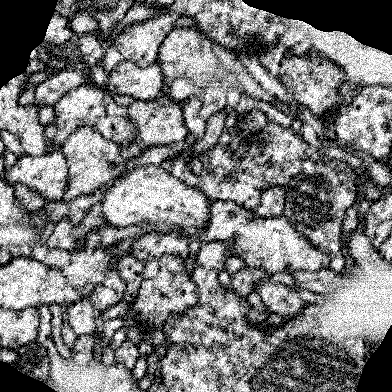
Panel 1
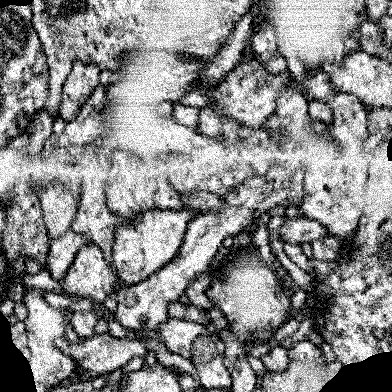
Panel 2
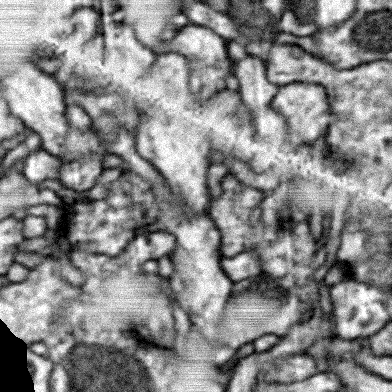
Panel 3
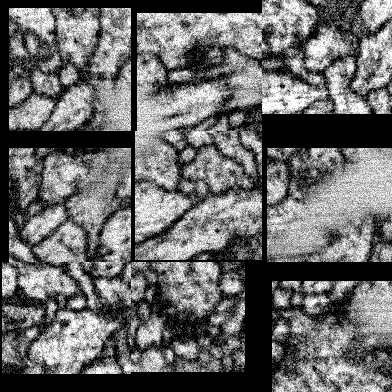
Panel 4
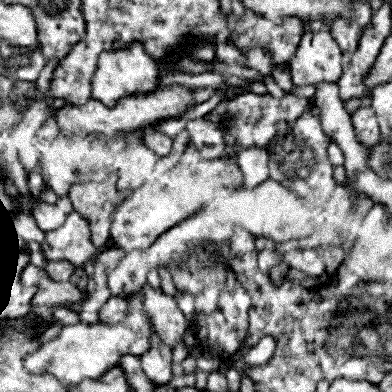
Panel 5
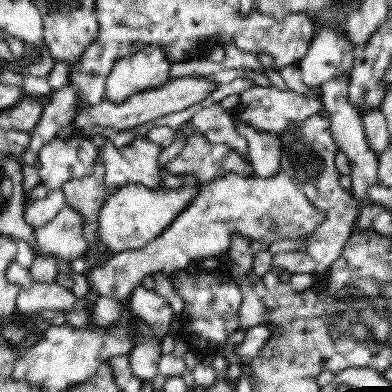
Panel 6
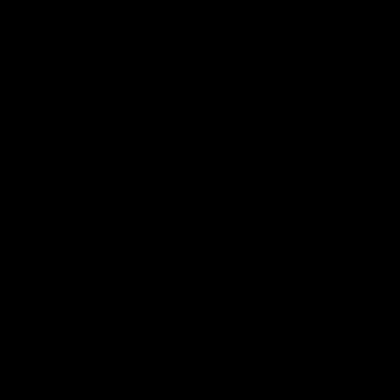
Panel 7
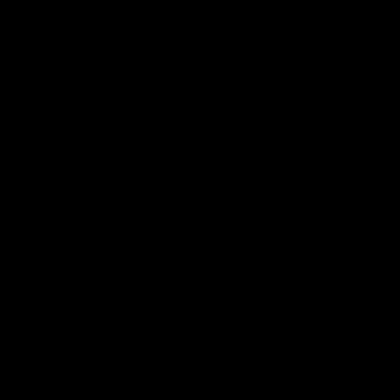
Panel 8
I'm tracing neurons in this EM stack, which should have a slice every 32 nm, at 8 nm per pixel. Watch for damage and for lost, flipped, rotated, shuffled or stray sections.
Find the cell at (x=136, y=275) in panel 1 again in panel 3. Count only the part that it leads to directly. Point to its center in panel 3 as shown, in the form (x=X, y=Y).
(x=108, y=176)

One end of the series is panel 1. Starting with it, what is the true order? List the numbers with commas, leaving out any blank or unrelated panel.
1, 3, 5, 6, 4, 2

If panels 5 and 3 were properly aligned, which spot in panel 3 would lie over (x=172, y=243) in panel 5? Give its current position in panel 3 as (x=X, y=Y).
(x=147, y=178)

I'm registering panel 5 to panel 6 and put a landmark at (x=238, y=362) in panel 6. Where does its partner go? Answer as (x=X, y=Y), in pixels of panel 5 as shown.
(x=251, y=372)

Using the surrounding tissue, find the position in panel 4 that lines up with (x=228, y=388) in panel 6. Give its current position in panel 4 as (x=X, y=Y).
(x=211, y=361)

